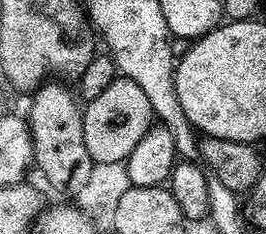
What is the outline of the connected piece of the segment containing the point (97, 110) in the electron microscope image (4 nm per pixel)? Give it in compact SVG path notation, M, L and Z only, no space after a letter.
M118 76L96 100L85 103L82 110L82 127L84 128L84 145L88 147L88 156L94 163L125 162L126 157L140 144L144 132L155 125L152 104L148 104L148 96L132 80Z

